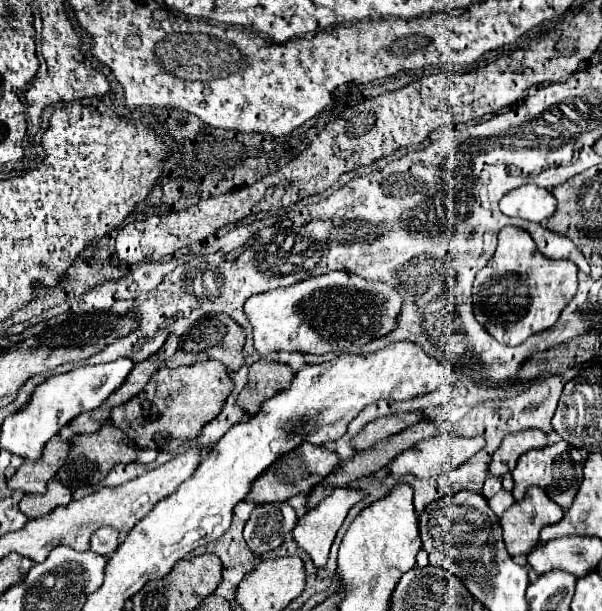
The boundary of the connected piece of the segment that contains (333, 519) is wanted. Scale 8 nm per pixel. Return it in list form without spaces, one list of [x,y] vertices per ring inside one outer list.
[[[334,489],[330,497],[326,497],[316,509],[310,509],[306,511],[300,519],[298,519],[298,525],[294,527],[294,539],[296,539],[296,545],[300,549],[304,549],[306,553],[310,553],[314,565],[318,567],[324,567],[326,565],[326,559],[328,559],[328,553],[330,553],[330,547],[334,543],[334,537],[338,533],[338,529],[342,527],[348,511],[366,497],[364,491],[358,491],[358,489]]]

